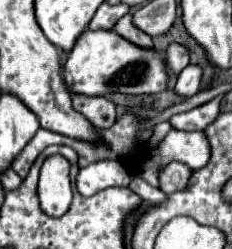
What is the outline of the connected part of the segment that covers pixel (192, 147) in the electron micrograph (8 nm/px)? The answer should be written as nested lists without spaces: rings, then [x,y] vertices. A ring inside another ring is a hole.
[[[170,130],[158,144],[150,158],[142,164],[138,176],[146,180],[150,186],[158,188],[158,174],[170,162],[184,162],[192,170],[206,166],[210,160],[208,140],[202,132],[180,132]]]

